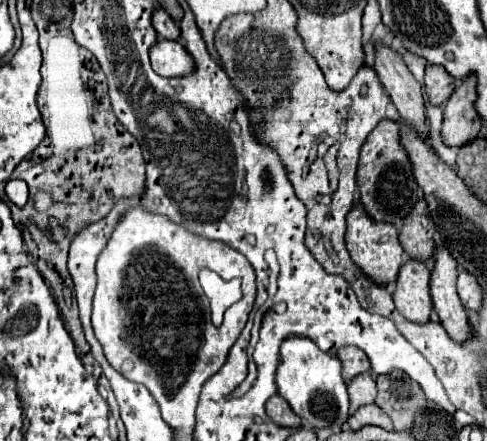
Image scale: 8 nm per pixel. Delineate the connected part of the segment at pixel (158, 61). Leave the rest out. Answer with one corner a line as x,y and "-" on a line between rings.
157,40
151,50
151,66
159,76
175,78
175,76
187,76
195,70
195,62
185,50
183,44
177,40

